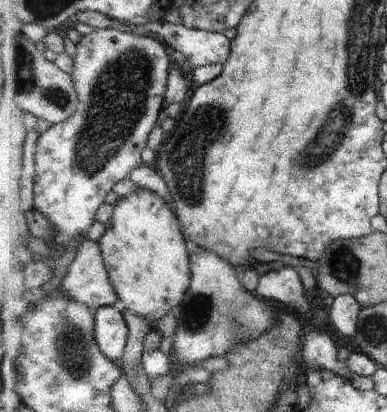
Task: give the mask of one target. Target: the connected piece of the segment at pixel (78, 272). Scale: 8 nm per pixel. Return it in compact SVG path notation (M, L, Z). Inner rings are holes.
M85 239L77 247L61 287L68 298L75 298L95 308L115 306L121 311L124 307L111 281L98 242Z

